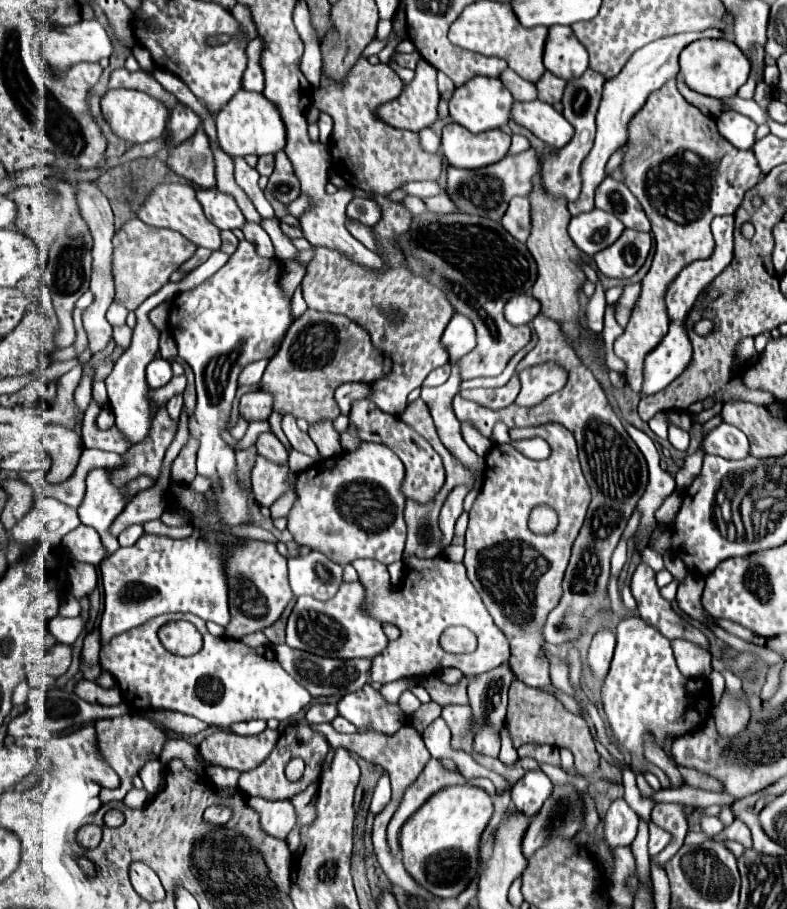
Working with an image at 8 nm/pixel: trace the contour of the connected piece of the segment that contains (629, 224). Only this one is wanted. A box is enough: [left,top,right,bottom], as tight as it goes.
[595,176,651,232]

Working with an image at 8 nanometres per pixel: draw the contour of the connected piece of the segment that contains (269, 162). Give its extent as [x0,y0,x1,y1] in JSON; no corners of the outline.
[255,154,275,176]

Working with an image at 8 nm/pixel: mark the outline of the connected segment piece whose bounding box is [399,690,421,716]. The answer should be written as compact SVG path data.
M407 690L403 696L401 696L401 700L399 700L399 706L401 706L401 710L407 714L407 716L411 716L419 706L421 706L421 702Z

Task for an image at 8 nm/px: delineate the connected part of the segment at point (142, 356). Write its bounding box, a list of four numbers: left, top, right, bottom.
[105,250,229,444]

